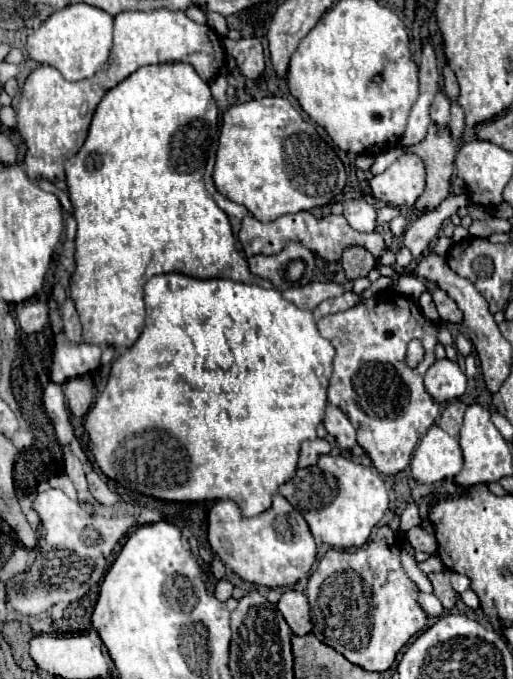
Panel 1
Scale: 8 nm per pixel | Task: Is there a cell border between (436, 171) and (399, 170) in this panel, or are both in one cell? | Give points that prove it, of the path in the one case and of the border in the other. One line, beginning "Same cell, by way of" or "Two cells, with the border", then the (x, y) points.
Two cells, with the border (405, 152), (419, 156), (423, 160), (426, 170), (426, 188), (421, 196), (419, 196), (414, 210)

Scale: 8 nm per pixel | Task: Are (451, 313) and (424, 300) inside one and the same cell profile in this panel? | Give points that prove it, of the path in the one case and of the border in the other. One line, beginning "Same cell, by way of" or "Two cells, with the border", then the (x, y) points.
Two cells, with the border (429, 290), (431, 296), (433, 296), (433, 302), (437, 307), (437, 312), (439, 312), (439, 316), (441, 316), (444, 322)

